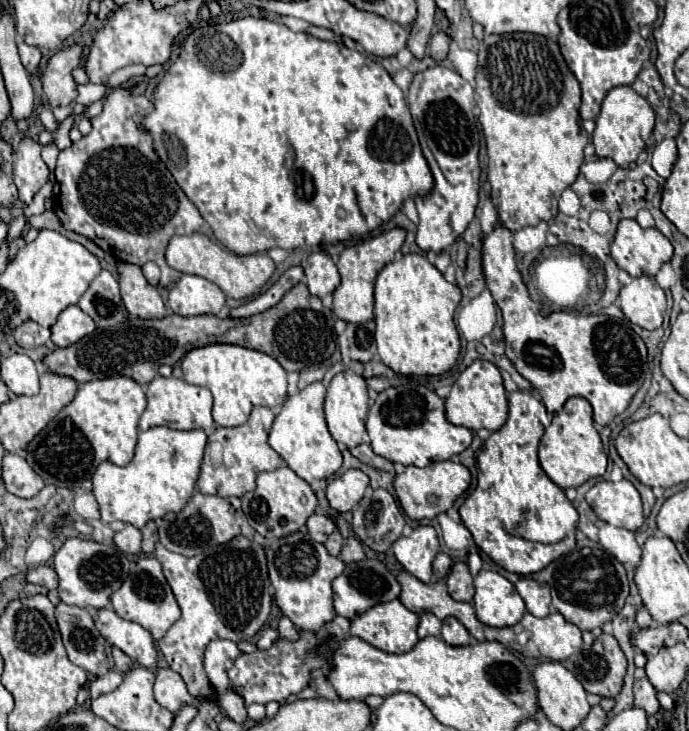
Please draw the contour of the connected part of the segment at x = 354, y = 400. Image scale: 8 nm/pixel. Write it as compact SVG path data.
M342 371L342 373L334 375L334 379L330 381L330 385L326 389L324 409L326 409L328 429L338 443L352 449L364 441L364 435L366 435L364 421L366 421L366 413L368 413L368 391L366 391L366 381L362 375L356 375L352 371Z

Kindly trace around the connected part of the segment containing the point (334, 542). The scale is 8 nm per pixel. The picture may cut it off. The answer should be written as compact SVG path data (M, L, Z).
M334 531L324 545L326 545L326 549L330 551L330 555L338 557L338 555L340 555L340 549L342 549L342 543L344 543L344 537L340 535L340 531Z

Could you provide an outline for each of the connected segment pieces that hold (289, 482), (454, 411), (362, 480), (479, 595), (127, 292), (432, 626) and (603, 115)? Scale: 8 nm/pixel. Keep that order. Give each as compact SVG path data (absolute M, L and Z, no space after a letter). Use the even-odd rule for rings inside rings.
M280 467L276 471L260 473L256 479L256 489L242 497L242 509L250 521L250 525L262 537L286 537L304 527L306 519L314 513L318 499L310 485L300 479L290 467Z
M478 359L470 367L466 367L446 399L446 417L450 423L468 427L472 431L500 429L508 417L508 397L506 397L504 385L502 385L500 369L484 359Z
M348 469L342 475L336 475L328 481L326 497L330 501L330 507L346 513L350 511L362 497L368 487L368 475L360 469Z
M482 569L474 577L474 587L474 609L484 625L510 627L526 613L526 605L516 587L496 571Z
M120 263L118 265L120 273L120 293L126 311L132 317L140 319L162 319L166 317L166 307L164 301L158 293L156 287L152 287L138 265L132 263Z
M422 613L420 615L420 625L418 625L418 637L424 639L428 635L434 635L434 637L440 637L440 627L442 627L442 621L432 615L432 613Z
M614 87L606 93L602 101L602 111L596 119L596 129L592 133L592 143L598 157L610 157L620 167L628 167L646 147L646 139L654 129L654 111L650 103L640 97L632 87Z

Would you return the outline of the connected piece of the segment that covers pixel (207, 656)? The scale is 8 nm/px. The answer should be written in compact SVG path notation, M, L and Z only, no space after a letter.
M214 639L208 643L204 651L204 669L211 685L218 693L229 690L227 671L230 669L230 663L234 663L234 655L238 653L240 649L236 647L236 643L228 639Z

